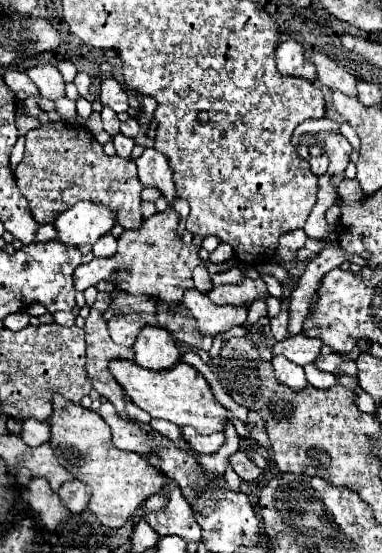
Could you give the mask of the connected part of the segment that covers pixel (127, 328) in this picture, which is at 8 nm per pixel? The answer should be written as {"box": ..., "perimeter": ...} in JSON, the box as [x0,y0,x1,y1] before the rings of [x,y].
{"box":[107,315,147,347],"perimeter":[[[117,315],[107,325],[109,325],[109,335],[115,343],[131,347],[139,331],[147,325],[147,321],[141,315]]]}

